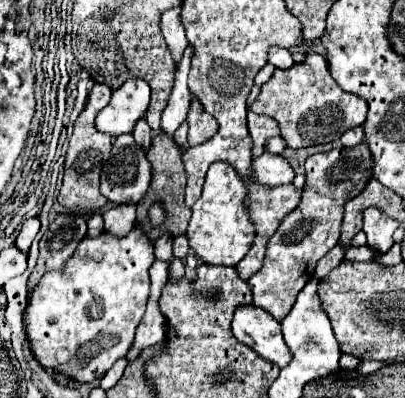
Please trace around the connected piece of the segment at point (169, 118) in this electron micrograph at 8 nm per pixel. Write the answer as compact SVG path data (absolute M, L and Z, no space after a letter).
M189 48L185 50L183 54L183 60L181 60L181 68L177 68L177 74L175 74L175 86L173 86L173 92L169 96L169 102L167 102L167 108L161 116L161 132L167 134L167 136L173 136L175 130L185 122L187 118L187 112L189 112L189 104L191 104L191 90L187 86L187 74L189 74Z

